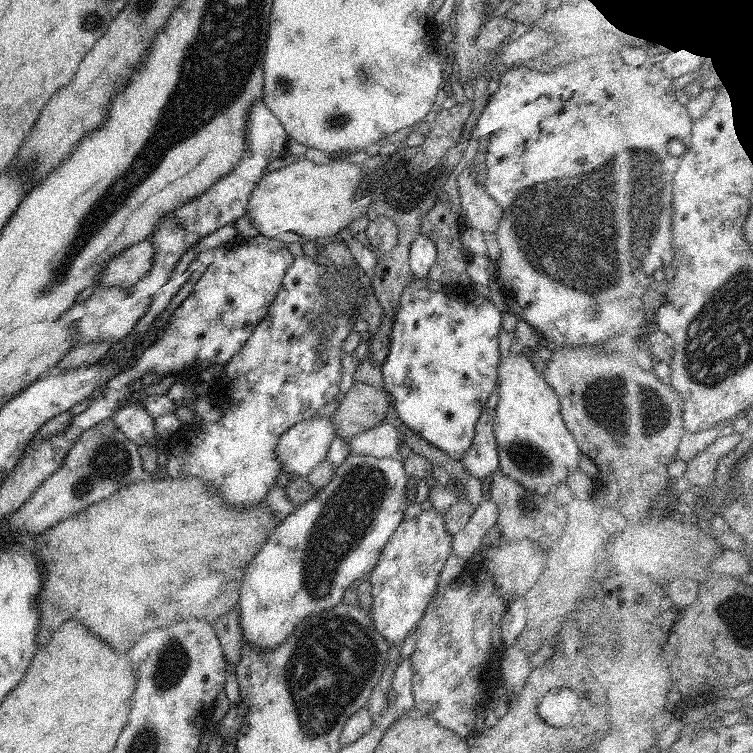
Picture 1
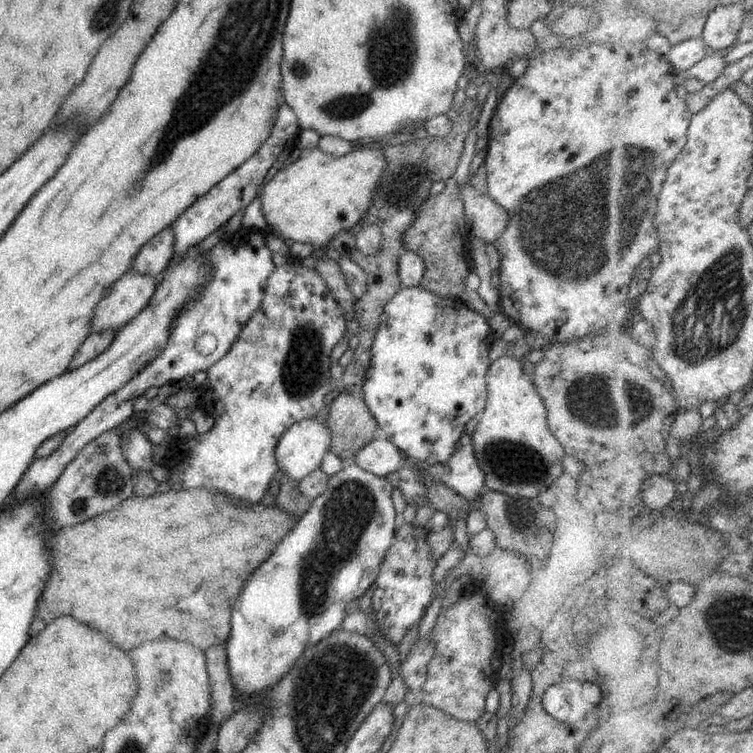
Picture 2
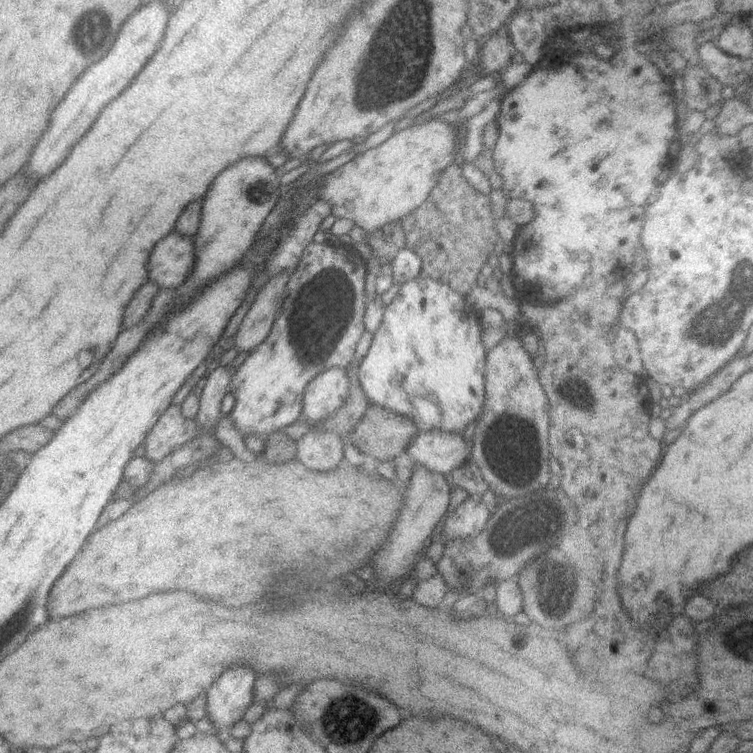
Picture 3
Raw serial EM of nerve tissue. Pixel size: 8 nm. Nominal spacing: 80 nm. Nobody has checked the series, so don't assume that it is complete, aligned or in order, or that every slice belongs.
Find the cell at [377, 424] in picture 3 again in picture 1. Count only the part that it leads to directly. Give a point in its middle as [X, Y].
[363, 407]

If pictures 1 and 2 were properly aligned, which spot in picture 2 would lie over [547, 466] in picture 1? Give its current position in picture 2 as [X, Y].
[532, 472]

